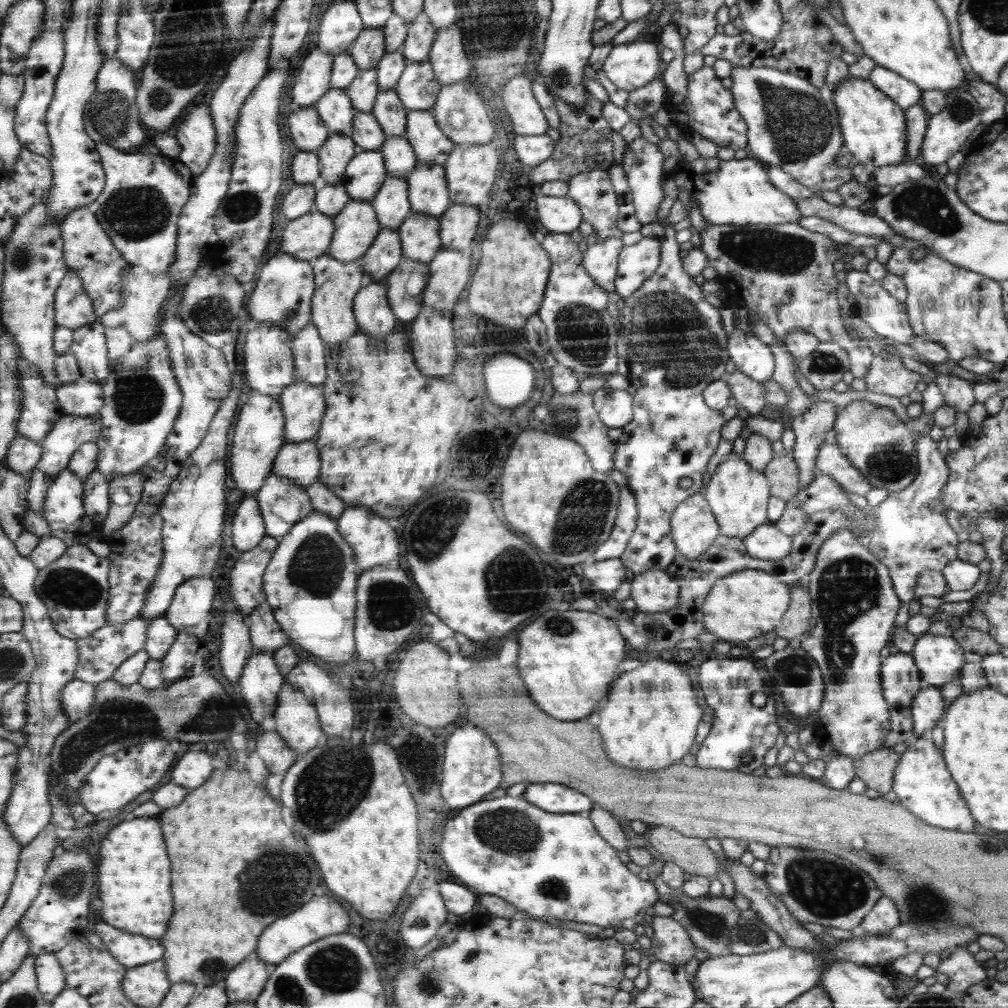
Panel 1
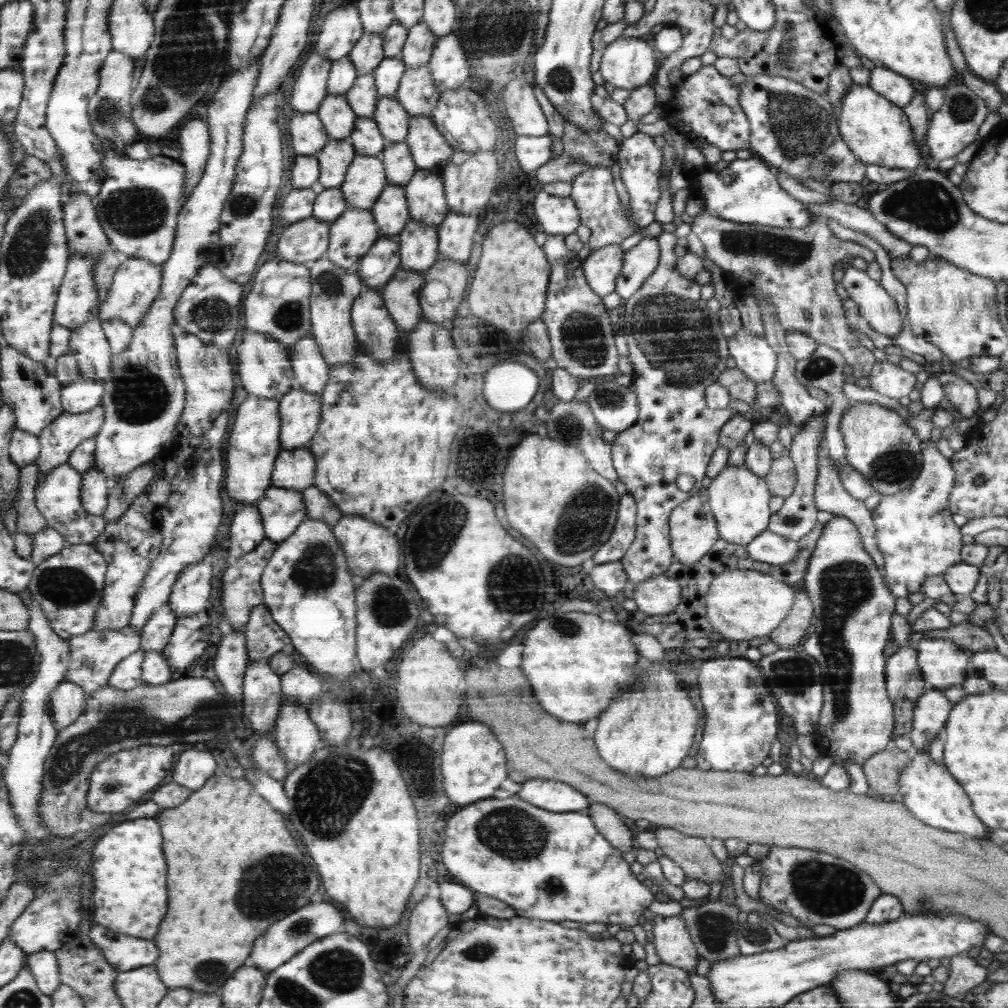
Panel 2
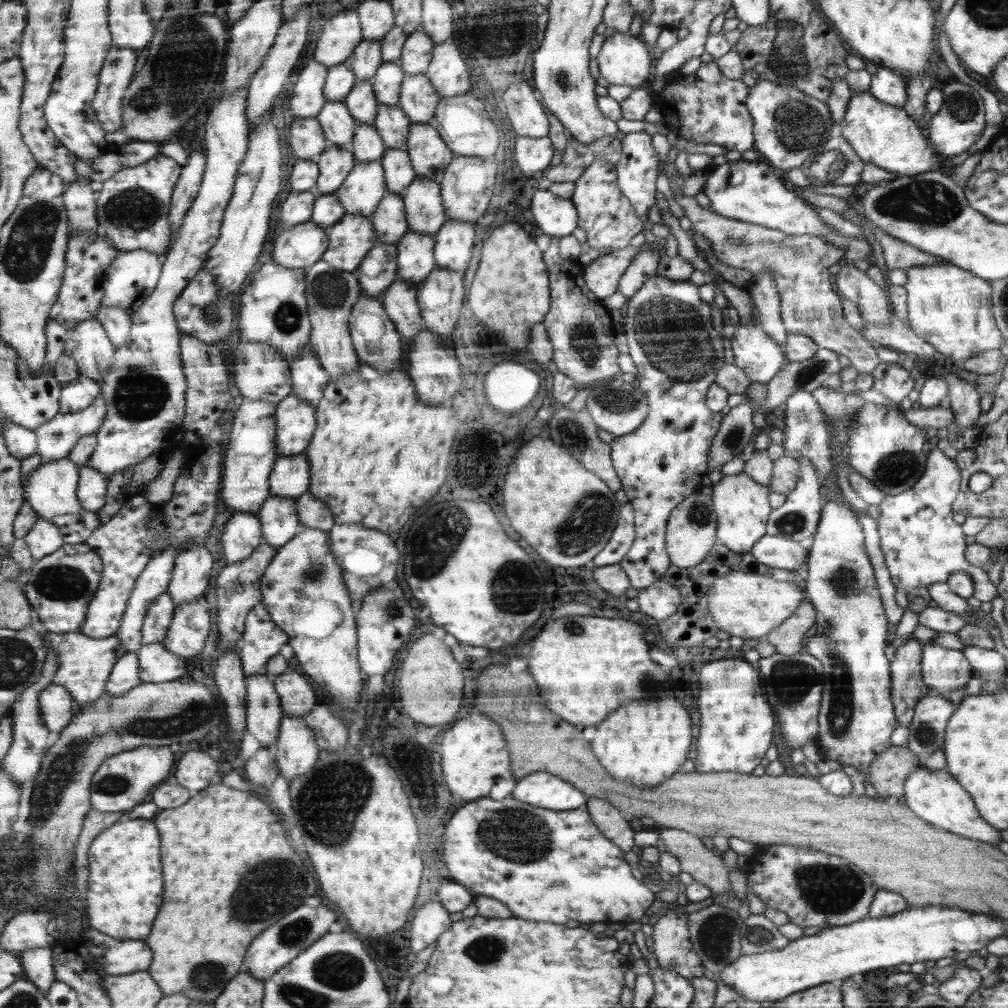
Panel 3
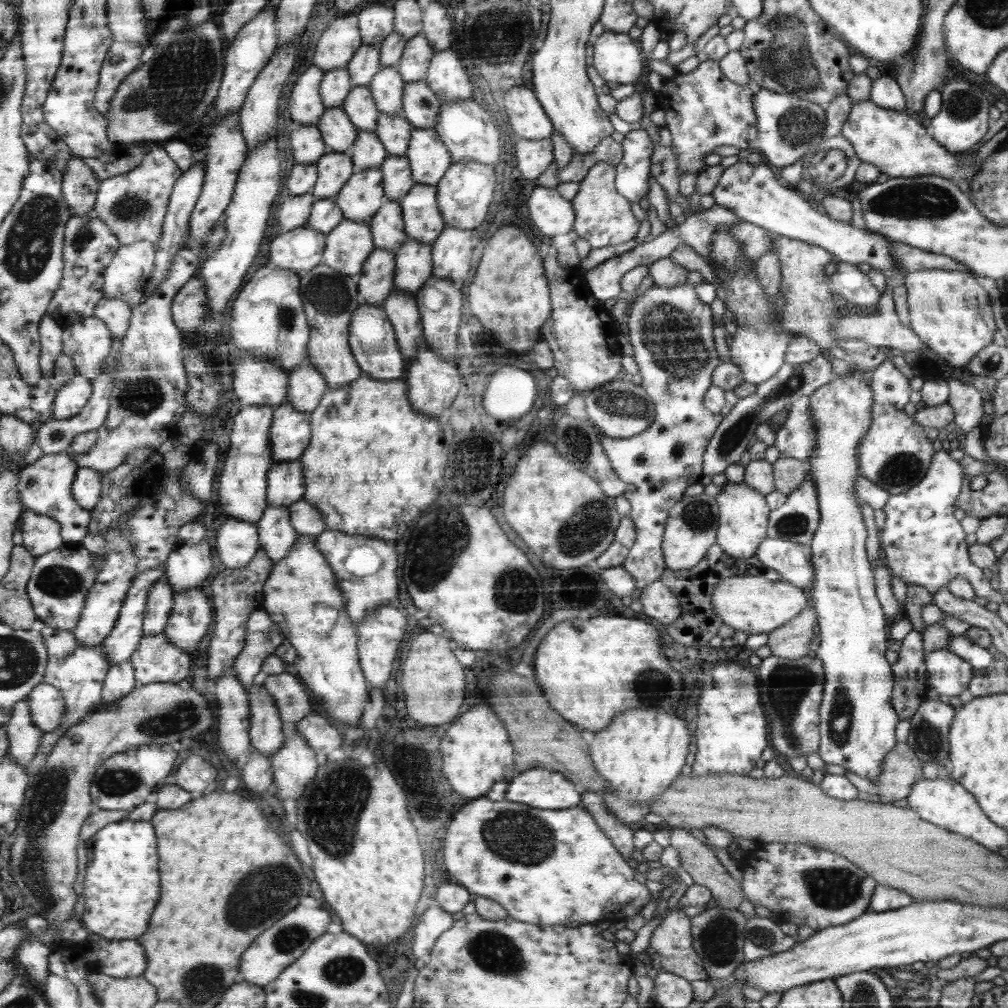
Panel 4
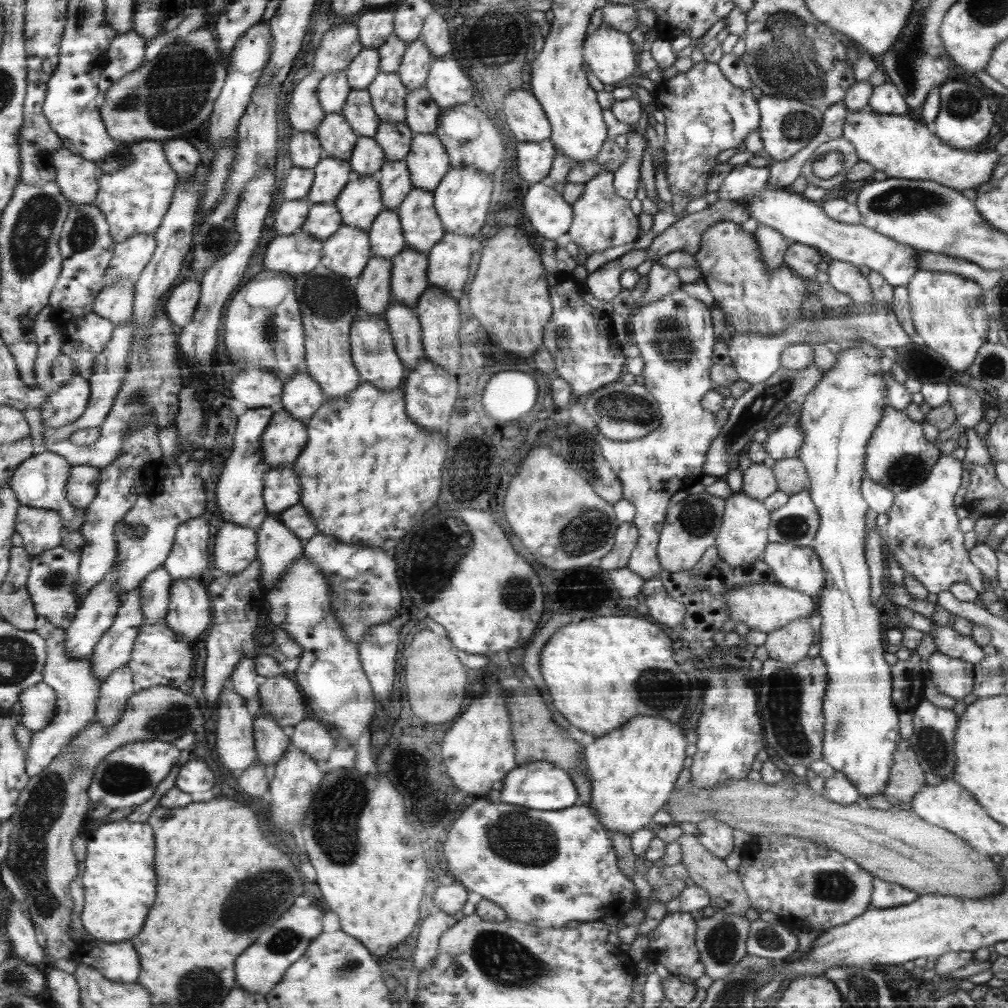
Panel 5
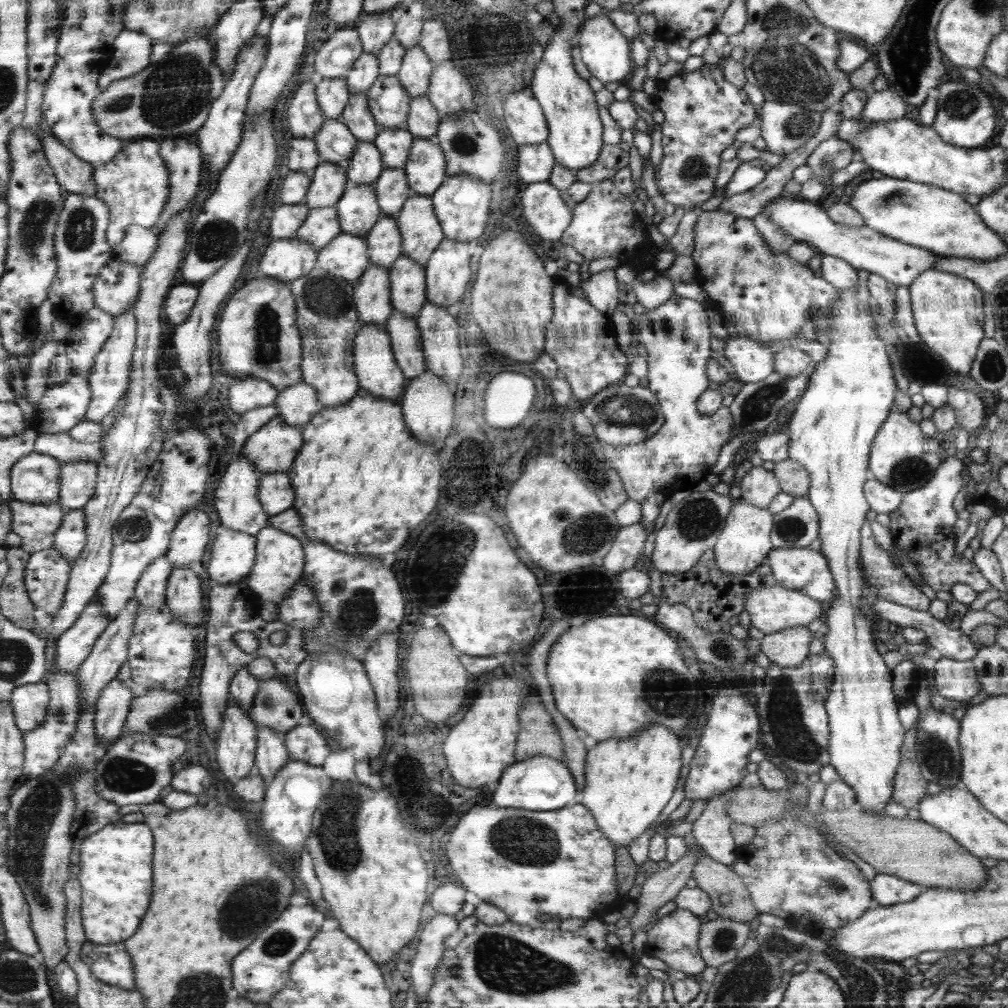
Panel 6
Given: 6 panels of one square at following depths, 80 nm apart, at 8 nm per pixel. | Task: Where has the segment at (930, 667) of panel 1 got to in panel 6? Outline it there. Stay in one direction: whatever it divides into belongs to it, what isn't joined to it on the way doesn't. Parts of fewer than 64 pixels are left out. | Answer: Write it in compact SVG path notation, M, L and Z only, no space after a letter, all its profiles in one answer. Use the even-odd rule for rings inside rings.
M942 656L934 666L938 695L955 701L970 702L982 690L975 664Z

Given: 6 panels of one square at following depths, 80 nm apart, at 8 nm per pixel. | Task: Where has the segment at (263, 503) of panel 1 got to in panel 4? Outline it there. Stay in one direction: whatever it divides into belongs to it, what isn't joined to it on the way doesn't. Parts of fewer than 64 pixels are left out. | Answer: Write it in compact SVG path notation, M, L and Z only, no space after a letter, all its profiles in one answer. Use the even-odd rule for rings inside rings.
M268 505L263 517L257 522L259 546L272 563L282 560L300 538L292 524L290 506Z

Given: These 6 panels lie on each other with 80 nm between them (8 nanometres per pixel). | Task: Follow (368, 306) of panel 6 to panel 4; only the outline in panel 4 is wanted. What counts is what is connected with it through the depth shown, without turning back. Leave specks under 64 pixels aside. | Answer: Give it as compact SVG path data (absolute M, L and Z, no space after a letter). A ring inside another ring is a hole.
M375 249L364 261L360 277L360 296L366 304L382 303L392 293L395 275L396 251L387 249Z

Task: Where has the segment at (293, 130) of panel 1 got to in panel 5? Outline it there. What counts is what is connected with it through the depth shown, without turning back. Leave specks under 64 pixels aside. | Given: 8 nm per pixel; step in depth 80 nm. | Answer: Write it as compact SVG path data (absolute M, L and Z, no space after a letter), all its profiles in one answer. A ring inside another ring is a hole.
M294 132L288 144L292 166L314 169L324 158L322 143L313 132Z

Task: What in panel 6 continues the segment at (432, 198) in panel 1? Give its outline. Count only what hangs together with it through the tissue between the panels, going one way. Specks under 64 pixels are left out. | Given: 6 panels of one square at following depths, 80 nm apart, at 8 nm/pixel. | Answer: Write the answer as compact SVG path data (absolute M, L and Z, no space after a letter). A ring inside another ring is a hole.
M414 193L396 215L403 236L403 254L426 264L444 241L443 225L434 213L428 194Z

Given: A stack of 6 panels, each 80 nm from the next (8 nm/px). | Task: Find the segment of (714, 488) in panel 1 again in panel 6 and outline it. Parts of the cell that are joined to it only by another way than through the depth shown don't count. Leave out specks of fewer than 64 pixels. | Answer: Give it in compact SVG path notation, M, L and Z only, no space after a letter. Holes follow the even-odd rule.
M740 499L736 505L731 506L723 532L719 534L719 538L712 548L716 566L726 574L753 572L774 547L774 544L770 544L770 532L773 528L774 515L770 510Z

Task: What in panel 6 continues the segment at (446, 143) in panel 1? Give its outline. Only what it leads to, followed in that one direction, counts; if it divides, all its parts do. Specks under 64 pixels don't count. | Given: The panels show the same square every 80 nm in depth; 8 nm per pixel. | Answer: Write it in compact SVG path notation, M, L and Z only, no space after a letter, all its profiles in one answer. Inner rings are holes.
M414 138L404 167L411 190L432 196L446 181L446 159L435 139Z

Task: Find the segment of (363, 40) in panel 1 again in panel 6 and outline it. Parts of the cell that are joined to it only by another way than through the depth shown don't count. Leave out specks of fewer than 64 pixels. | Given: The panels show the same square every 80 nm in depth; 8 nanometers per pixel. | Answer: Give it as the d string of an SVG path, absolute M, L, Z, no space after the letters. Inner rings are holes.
M364 52L345 76L351 94L366 93L381 75L377 54Z

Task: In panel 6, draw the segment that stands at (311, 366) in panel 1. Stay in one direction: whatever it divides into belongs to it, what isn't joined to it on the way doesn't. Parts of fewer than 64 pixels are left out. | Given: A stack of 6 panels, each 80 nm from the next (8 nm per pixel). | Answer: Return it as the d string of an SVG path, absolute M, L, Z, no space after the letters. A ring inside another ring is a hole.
M302 380L280 392L274 405L282 418L299 428L303 428L322 409L316 389Z

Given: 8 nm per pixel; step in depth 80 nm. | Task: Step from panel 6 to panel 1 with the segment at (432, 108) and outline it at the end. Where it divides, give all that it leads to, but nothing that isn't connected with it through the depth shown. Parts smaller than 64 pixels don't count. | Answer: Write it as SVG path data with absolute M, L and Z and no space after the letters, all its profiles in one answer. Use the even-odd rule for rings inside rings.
M407 60L407 62L394 89L408 110L430 110L442 89L442 84L435 78L434 67L429 60L422 62Z

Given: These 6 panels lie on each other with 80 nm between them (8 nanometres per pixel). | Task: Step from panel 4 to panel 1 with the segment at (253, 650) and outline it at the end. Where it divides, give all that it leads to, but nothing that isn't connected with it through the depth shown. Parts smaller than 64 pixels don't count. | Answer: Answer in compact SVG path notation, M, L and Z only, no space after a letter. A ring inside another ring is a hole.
M266 601L259 604L248 616L248 619L254 652L273 654L280 647L288 644L283 630Z

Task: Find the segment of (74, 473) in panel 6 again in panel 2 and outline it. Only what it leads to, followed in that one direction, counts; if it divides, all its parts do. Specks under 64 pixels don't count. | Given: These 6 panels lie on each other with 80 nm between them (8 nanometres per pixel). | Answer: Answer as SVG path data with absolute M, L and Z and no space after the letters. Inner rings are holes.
M98 468L84 474L82 496L84 506L95 515L106 514L111 500L112 479Z

